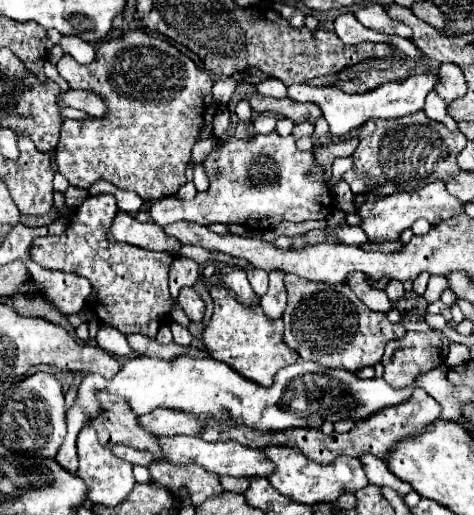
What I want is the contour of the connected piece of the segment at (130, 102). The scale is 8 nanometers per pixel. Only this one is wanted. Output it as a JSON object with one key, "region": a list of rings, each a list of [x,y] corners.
{"region":[[[142,30],[126,32],[126,38],[114,38],[102,42],[96,50],[96,60],[88,66],[78,64],[72,56],[64,54],[58,64],[58,74],[70,84],[70,88],[92,90],[106,100],[108,116],[86,120],[64,120],[60,142],[56,146],[58,172],[76,188],[90,188],[98,180],[108,180],[122,190],[136,192],[142,200],[154,202],[166,196],[174,196],[182,184],[186,184],[186,162],[190,160],[192,146],[198,138],[212,134],[212,118],[216,104],[212,100],[212,76],[198,66],[194,58],[182,52],[174,42],[146,34]]]}

